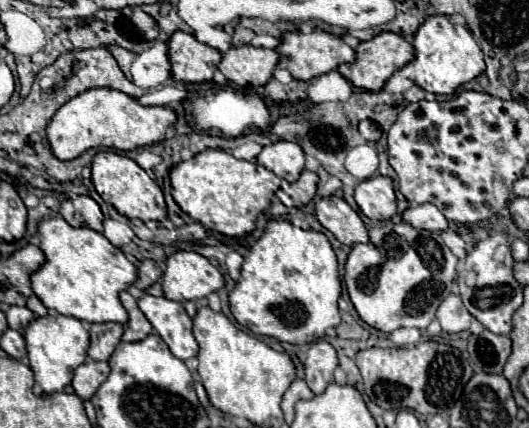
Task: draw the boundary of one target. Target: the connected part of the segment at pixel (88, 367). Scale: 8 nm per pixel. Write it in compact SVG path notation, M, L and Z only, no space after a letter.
M86 360L78 368L74 368L74 376L72 376L74 394L80 396L82 400L88 400L98 390L98 386L108 378L108 372L110 372L108 362Z

